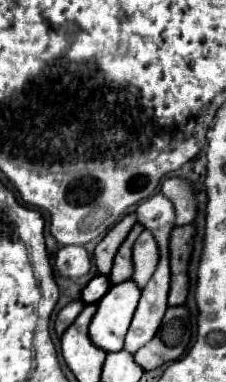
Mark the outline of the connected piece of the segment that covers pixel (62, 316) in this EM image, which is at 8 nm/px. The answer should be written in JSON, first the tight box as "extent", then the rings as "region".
{"extent":[55,300,83,336],"region":[[[81,300],[69,302],[69,304],[57,314],[57,318],[55,318],[55,334],[61,336],[61,334],[71,326],[71,322],[79,316],[81,310],[83,310],[83,302],[81,302]]]}

